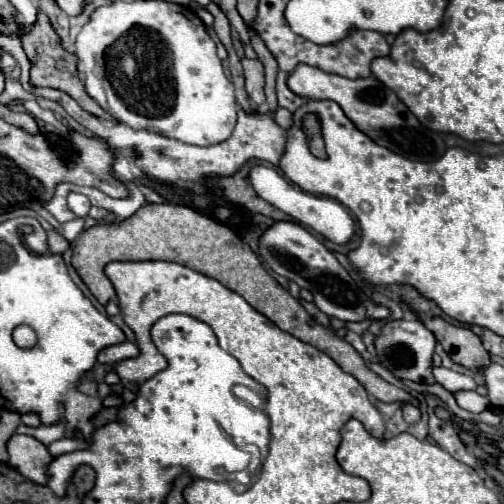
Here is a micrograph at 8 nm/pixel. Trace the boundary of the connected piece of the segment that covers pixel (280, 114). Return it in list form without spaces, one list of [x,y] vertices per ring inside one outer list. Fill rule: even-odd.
[[[279,107],[279,109],[275,111],[273,119],[275,119],[277,125],[282,129],[285,129],[285,131],[289,130],[291,123],[293,123],[293,121],[291,121],[291,111],[287,111],[287,109],[283,109],[283,107]]]

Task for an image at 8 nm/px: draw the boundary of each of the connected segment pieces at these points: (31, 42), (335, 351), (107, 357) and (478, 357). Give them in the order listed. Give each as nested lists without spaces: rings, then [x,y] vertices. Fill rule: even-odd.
[[[39,11],[39,17],[37,17],[37,23],[31,27],[29,33],[23,35],[23,47],[25,47],[25,53],[27,57],[31,59],[31,83],[35,87],[55,87],[55,89],[61,89],[65,93],[69,93],[85,111],[89,111],[91,115],[99,117],[99,119],[107,119],[107,121],[115,121],[105,109],[101,109],[97,105],[97,101],[93,101],[89,97],[89,93],[85,91],[85,85],[77,73],[77,57],[67,53],[61,45],[61,39],[57,35],[57,31],[51,27],[47,15],[43,11]]]
[[[147,203],[143,205],[135,215],[109,223],[109,225],[95,225],[87,231],[83,231],[77,241],[73,243],[73,267],[77,269],[83,283],[89,287],[89,291],[97,297],[101,305],[107,305],[115,297],[115,293],[101,293],[107,291],[107,285],[111,281],[105,277],[103,269],[111,261],[149,261],[149,259],[161,259],[161,261],[175,261],[181,265],[187,265],[189,269],[195,269],[203,275],[209,275],[229,287],[231,291],[237,291],[251,307],[257,307],[265,317],[269,317],[277,327],[283,331],[289,331],[291,335],[297,335],[303,343],[309,343],[317,347],[319,351],[325,351],[345,373],[353,375],[369,395],[383,403],[403,401],[415,405],[415,397],[407,391],[389,385],[379,375],[375,375],[361,355],[341,337],[337,337],[331,329],[325,329],[317,321],[311,323],[311,315],[303,309],[303,305],[291,297],[289,291],[285,291],[261,265],[257,255],[251,251],[251,247],[227,225],[221,225],[207,215],[201,215],[185,205],[173,205],[173,203]]]
[[[125,341],[125,343],[119,343],[119,345],[113,345],[113,347],[105,347],[97,361],[99,363],[119,363],[123,359],[131,359],[131,357],[137,357],[139,355],[139,349],[135,343],[131,341]]]
[[[433,317],[425,321],[425,325],[429,327],[429,331],[433,331],[433,335],[443,345],[443,349],[449,353],[453,363],[459,363],[473,371],[481,371],[485,363],[491,363],[491,357],[485,351],[481,339],[469,329],[455,327],[443,321],[441,317]]]

